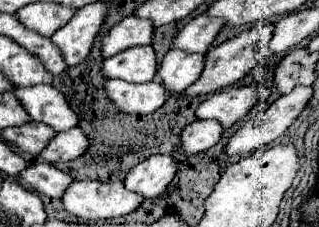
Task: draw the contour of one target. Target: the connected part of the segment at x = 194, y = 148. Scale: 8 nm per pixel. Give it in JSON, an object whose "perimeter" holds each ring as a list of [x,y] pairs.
{"perimeter":[[[193,121],[181,131],[179,145],[175,147],[175,151],[183,157],[203,153],[221,139],[221,133],[223,127],[219,127],[219,123],[215,121]]]}

